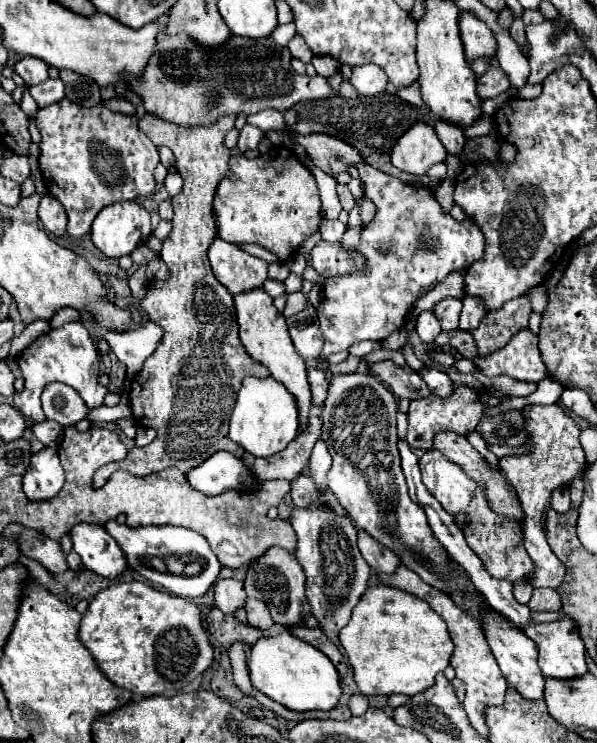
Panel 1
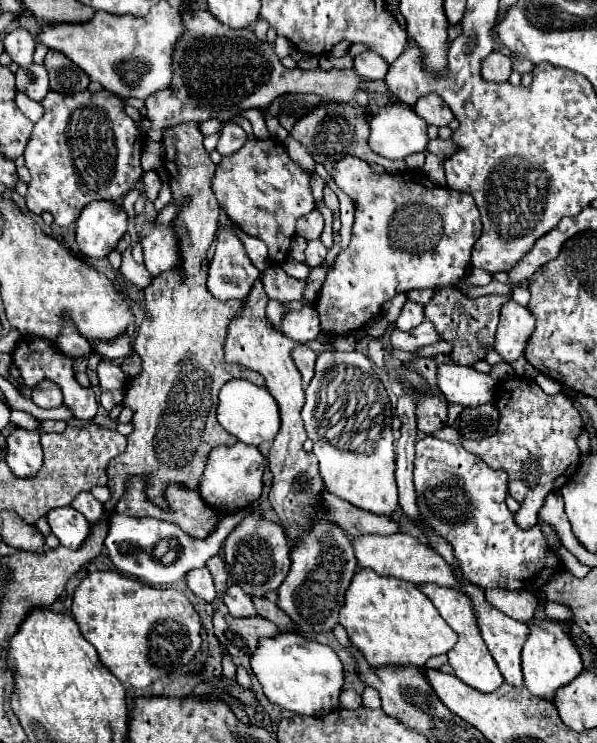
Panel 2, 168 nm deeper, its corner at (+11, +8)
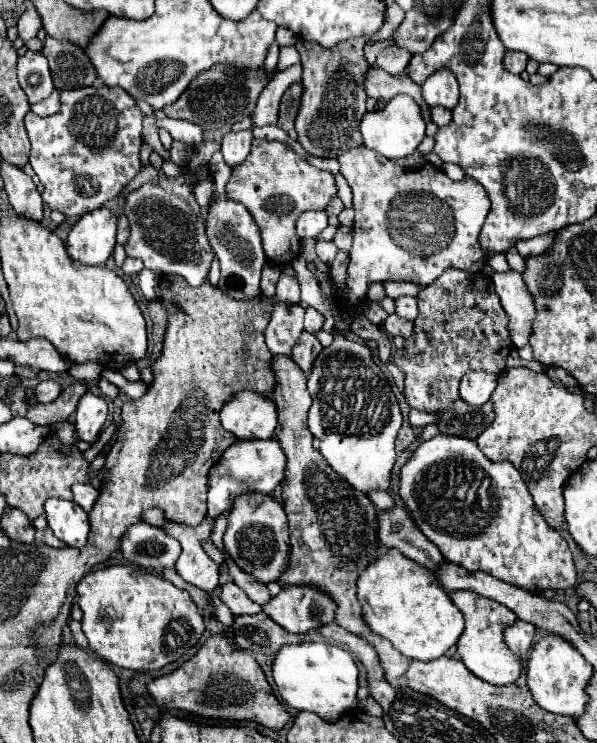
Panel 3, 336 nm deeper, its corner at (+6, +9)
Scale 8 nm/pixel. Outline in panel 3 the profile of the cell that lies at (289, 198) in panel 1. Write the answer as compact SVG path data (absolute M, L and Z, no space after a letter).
M254 139L252 151L246 161L232 169L232 177L226 183L226 195L240 201L254 215L266 257L274 265L286 265L300 255L300 237L296 235L296 219L304 211L326 209L336 195L334 175L306 163L290 145L280 141Z

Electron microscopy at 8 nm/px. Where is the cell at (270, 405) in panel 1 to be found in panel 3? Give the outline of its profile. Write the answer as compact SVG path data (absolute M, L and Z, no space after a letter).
M238 393L238 397L234 397L222 407L220 419L222 419L222 427L234 433L238 439L272 439L274 429L278 425L276 405L258 393Z

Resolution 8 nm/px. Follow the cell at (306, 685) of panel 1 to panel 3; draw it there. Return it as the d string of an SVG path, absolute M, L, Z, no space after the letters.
M312 641L286 645L278 651L272 671L282 699L298 711L312 711L324 721L332 723L348 711L354 711L358 705L358 667L352 655L338 645Z

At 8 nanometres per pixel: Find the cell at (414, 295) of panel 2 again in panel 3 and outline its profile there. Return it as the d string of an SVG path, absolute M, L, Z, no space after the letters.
M386 281L384 283L384 293L392 299L396 297L402 297L402 295L412 295L416 297L420 291L420 285L414 285L414 283L406 283L406 281Z

